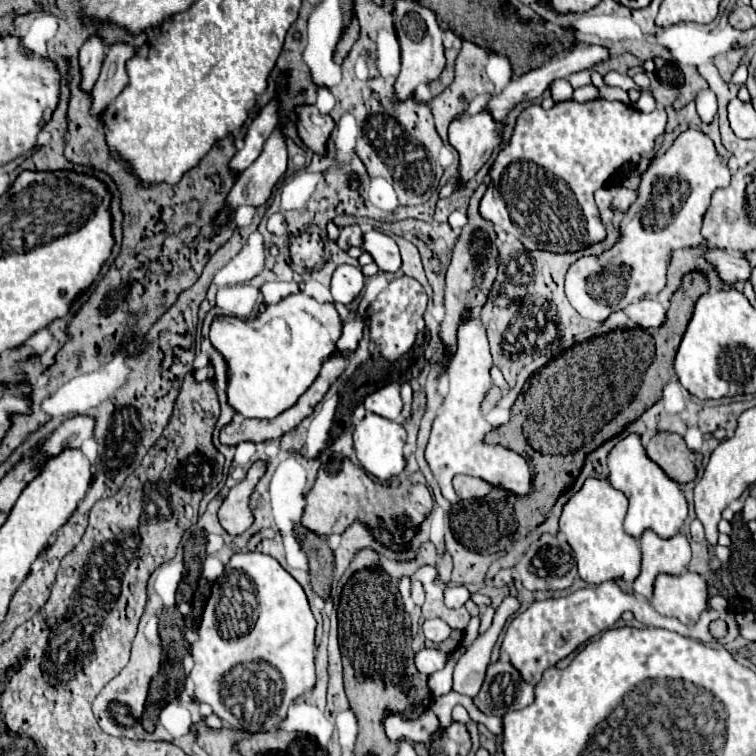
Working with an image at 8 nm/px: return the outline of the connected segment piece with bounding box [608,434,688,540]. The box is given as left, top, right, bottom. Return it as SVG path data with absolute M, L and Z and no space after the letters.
M636 434L622 438L618 446L614 446L614 450L608 456L608 468L610 468L610 476L608 476L610 486L624 492L624 496L630 502L626 522L624 522L624 530L628 536L638 540L642 532L650 530L656 536L668 540L670 536L676 536L682 530L682 524L688 516L684 494L680 486L674 480L670 480L662 472L662 468L646 456L644 446Z

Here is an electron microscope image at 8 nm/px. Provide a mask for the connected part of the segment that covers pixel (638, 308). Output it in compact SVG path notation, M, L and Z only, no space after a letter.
M638 300L624 308L624 312L638 324L640 328L658 328L666 320L666 308L654 300Z

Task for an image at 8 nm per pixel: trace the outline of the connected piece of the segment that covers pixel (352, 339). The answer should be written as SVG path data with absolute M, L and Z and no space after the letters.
M352 312L352 314L350 314L350 320L344 322L342 336L340 336L340 340L338 340L338 348L336 348L336 352L350 354L350 352L356 350L360 338L362 338L364 320L366 320L364 314L358 314L358 312Z

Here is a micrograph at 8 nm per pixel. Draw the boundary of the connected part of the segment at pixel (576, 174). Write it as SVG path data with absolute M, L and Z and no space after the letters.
M602 98L584 104L566 100L558 102L550 110L532 104L520 114L510 144L500 150L492 164L492 186L486 188L486 194L480 202L480 214L492 224L502 226L504 232L514 234L528 252L546 250L552 254L564 254L586 250L606 238L606 228L594 204L594 192L602 188L622 164L630 162L634 154L650 152L656 138L664 134L664 126L664 108L656 108L654 112L644 114L622 102L608 102Z

